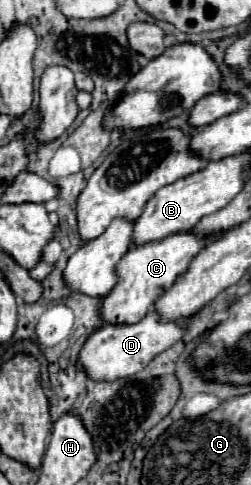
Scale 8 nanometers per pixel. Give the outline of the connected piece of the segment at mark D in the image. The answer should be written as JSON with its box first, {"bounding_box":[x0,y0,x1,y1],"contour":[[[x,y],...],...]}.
{"bounding_box":[78,310,188,380],"contour":[[[150,310],[136,324],[104,324],[96,330],[80,350],[78,366],[84,368],[92,380],[118,380],[132,376],[148,366],[148,362],[160,352],[176,344],[188,328],[188,320],[160,320],[160,314]]]}

